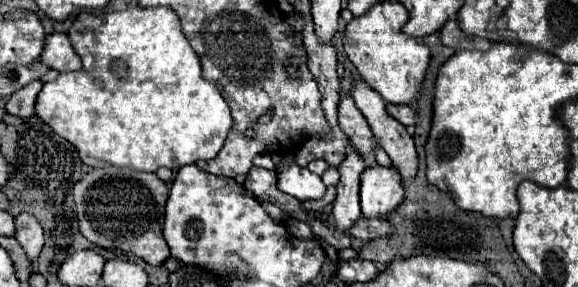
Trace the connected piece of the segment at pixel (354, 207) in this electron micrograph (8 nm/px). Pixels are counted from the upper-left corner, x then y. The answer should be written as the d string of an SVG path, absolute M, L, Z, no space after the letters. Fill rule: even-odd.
M348 146L348 156L338 166L340 182L338 182L338 196L334 200L334 210L332 210L336 228L340 232L348 232L356 224L356 220L362 218L360 214L360 174L364 172L364 168L366 164L358 156L358 152L354 152Z

